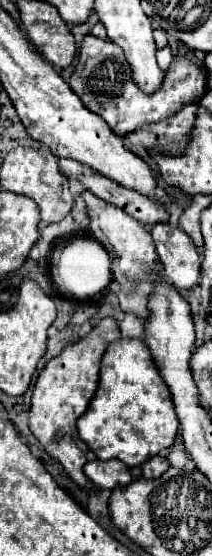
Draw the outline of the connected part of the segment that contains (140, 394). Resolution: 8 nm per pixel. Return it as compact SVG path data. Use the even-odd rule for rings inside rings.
M120 338L108 346L100 362L100 382L88 410L78 420L80 438L100 458L118 458L128 468L140 466L162 448L174 444L178 418L170 392L162 382L148 346L142 340Z

